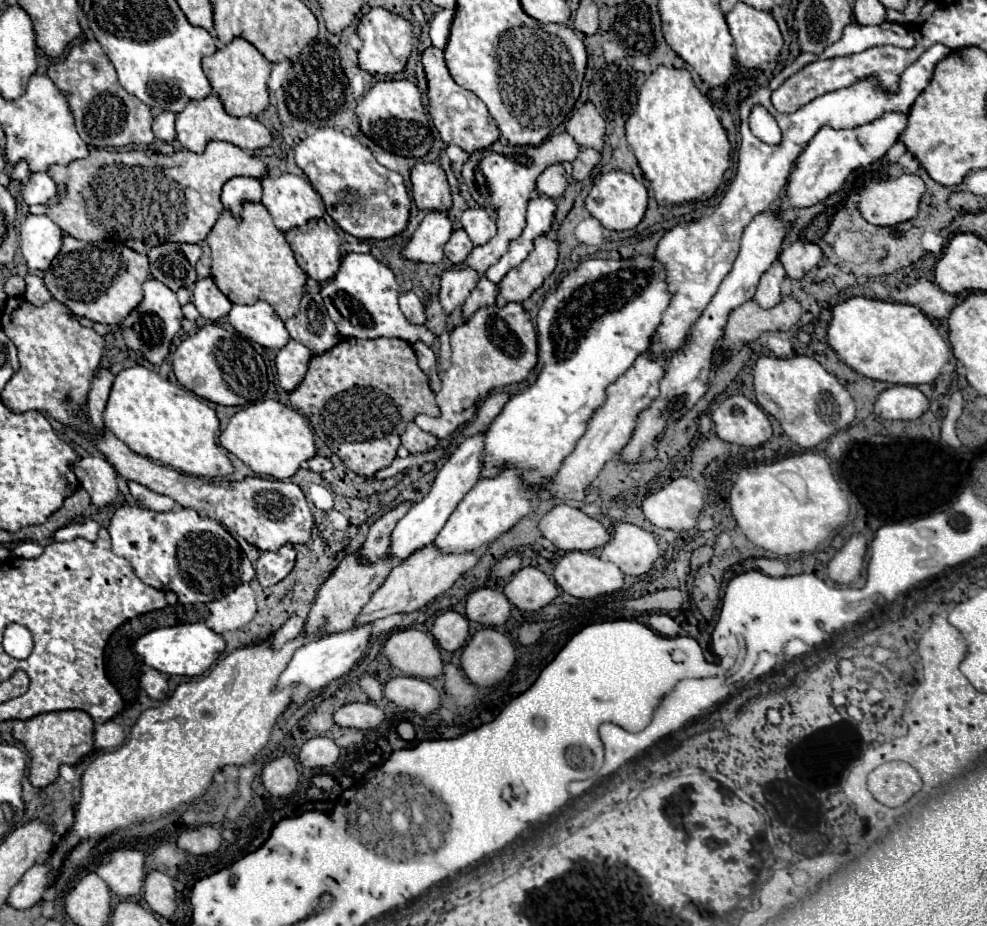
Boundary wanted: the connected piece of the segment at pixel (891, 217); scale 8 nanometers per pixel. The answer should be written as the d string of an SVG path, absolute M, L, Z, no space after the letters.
M902 174L902 176L890 178L890 180L874 180L874 178L862 180L860 190L858 190L858 196L860 196L858 210L870 224L894 226L894 224L912 220L918 214L918 204L920 204L920 198L924 196L924 192L926 192L926 186L924 186L922 178L916 174Z

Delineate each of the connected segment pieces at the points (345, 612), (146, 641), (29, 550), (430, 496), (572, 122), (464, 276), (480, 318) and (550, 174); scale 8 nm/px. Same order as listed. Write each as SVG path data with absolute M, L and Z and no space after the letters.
M356 554L344 556L338 568L330 574L330 578L326 578L320 584L316 602L312 604L306 618L304 634L314 634L320 638L324 634L350 630L354 626L356 616L360 614L360 608L370 600L372 592L376 592L376 588L384 582L384 576L388 576L390 570L392 570L392 560L380 558L372 564L360 564L360 560L356 560Z
M204 622L196 624L178 624L170 628L156 628L134 644L134 650L142 656L142 660L162 672L162 674L180 674L180 676L200 676L206 670L210 670L212 664L220 658L220 654L226 650L226 642L220 634L210 630Z
M20 542L12 550L12 554L18 556L18 558L36 558L42 552L44 552L44 548L40 544L34 544L34 542Z
M476 434L476 436L470 436L466 438L456 450L454 454L446 460L446 464L440 468L430 492L420 500L416 502L408 514L396 524L392 536L390 536L390 546L388 546L388 552L386 556L394 558L394 560L406 560L410 558L414 552L422 550L424 546L432 544L432 540L438 536L440 528L444 526L444 520L448 520L448 516L452 514L452 508L456 508L456 504L460 502L460 496L464 496L464 492L470 492L480 476L480 454L482 454L482 448L484 448L484 434Z
M586 102L584 106L576 108L566 122L566 132L582 146L582 148L594 148L602 152L604 148L604 132L606 122L598 114L592 102Z
M468 268L464 272L444 272L438 292L442 310L446 314L452 314L458 306L462 306L470 292L476 288L478 280L480 276L476 276L476 272L468 272Z
M510 302L504 308L480 308L468 322L458 326L452 336L452 366L442 376L442 388L436 394L440 416L416 416L416 424L434 434L438 440L452 436L462 424L468 424L476 414L478 396L488 396L494 388L520 384L536 366L536 330L520 302Z
M554 164L554 166L548 166L536 180L536 190L548 198L558 198L564 194L568 186L568 180L566 180L566 172L564 172L564 166L562 164Z

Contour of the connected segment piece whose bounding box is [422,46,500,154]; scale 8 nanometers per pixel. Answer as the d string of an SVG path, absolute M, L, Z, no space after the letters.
M430 46L424 50L422 54L422 64L426 70L426 78L428 78L428 98L430 98L430 116L434 120L436 130L440 132L442 140L446 144L456 144L462 150L466 150L468 154L474 154L476 150L486 150L490 148L498 138L500 138L500 130L494 122L494 118L490 116L488 108L484 106L484 102L470 90L460 88L446 66L444 60L444 52Z

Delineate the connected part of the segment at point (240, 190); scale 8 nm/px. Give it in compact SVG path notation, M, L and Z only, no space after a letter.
M238 176L224 184L220 200L222 200L224 212L228 212L236 220L242 220L242 206L246 202L260 202L260 196L262 196L260 180Z

